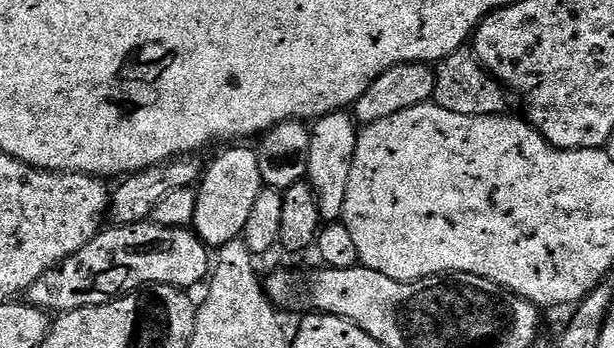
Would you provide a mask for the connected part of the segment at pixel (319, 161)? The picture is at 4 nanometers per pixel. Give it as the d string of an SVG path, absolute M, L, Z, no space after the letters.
M338 111L318 117L312 122L309 134L311 147L307 151L305 176L311 191L317 197L317 211L322 222L337 223L344 218L347 203L347 179L351 179L351 163L355 159L355 147L359 126L352 112Z

